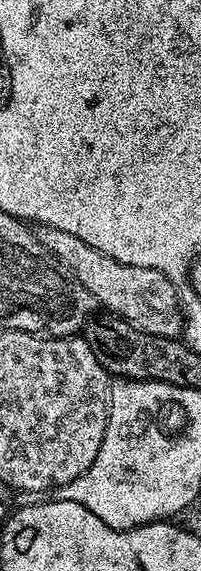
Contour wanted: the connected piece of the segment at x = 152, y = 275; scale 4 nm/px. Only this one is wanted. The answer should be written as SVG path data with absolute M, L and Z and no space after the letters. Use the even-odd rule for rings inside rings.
M44 226L36 229L37 241L49 251L59 263L64 264L72 272L73 277L93 295L94 301L101 304L106 313L120 316L134 324L139 330L156 336L182 335L185 327L183 305L179 288L159 270L151 270L147 266L131 266L95 250L95 246L87 246L75 234L67 234L67 230L55 230Z

